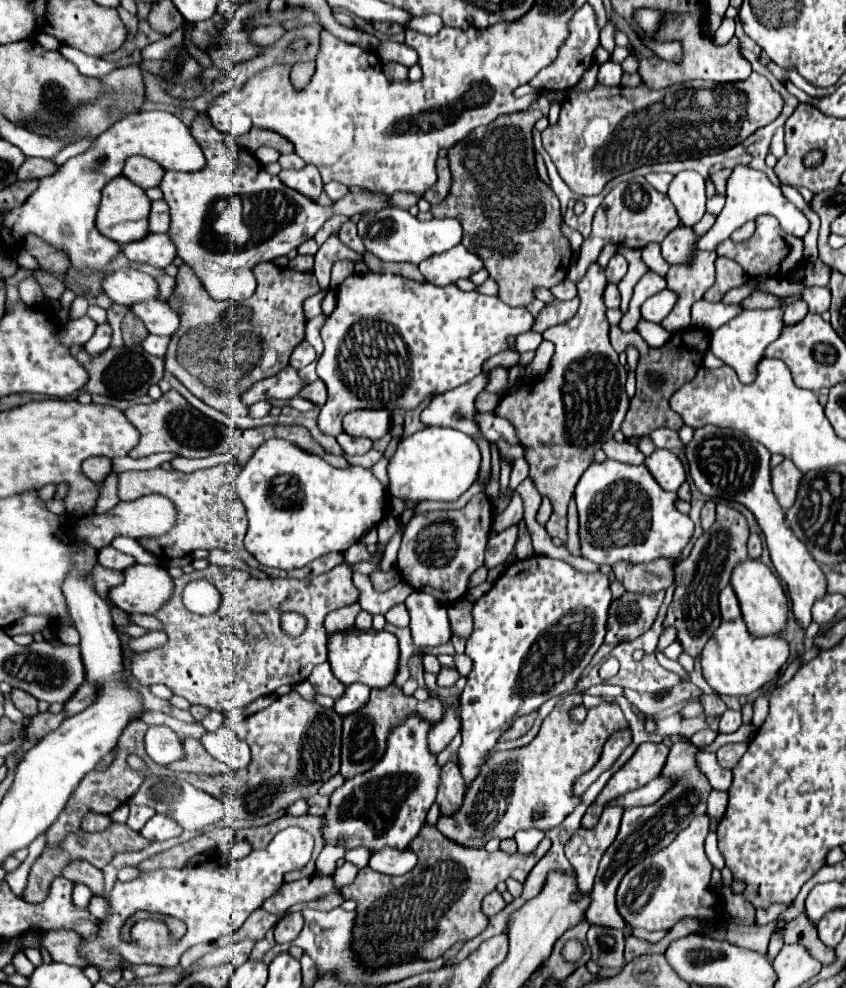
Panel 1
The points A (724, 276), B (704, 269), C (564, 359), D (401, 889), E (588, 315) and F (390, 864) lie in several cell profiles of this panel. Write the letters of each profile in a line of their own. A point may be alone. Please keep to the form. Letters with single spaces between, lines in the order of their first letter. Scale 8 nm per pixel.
A
B
C E
D
F

